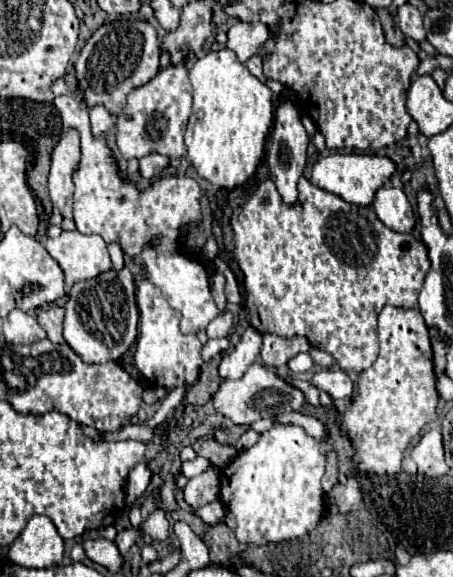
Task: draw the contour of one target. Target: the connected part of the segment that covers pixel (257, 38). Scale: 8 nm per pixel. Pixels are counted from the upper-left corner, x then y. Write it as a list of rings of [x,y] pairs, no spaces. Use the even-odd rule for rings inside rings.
[[[237,22],[227,32],[227,48],[231,48],[237,54],[239,62],[247,62],[251,56],[257,54],[259,46],[267,40],[267,36],[269,28],[261,22]]]

